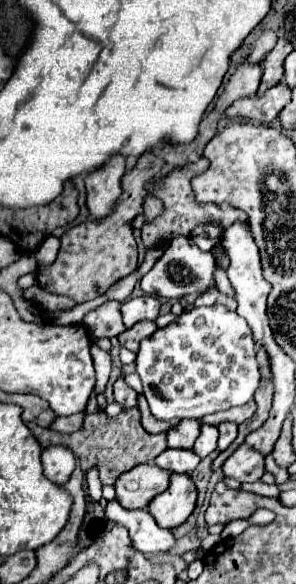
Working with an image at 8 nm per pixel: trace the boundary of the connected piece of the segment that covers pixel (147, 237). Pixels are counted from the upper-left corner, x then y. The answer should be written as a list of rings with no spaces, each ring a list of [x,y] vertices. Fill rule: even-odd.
[[[200,158],[198,162],[194,164],[188,164],[180,170],[174,170],[172,174],[168,174],[166,178],[162,178],[154,188],[154,196],[158,196],[166,210],[154,218],[152,222],[148,222],[144,228],[142,228],[142,242],[146,248],[152,248],[152,246],[166,246],[168,242],[172,242],[176,236],[192,236],[192,230],[198,226],[198,224],[214,224],[222,230],[228,230],[228,226],[232,226],[234,222],[244,222],[248,224],[248,216],[238,210],[238,208],[232,208],[232,206],[218,206],[218,204],[202,204],[198,206],[198,202],[194,202],[194,192],[192,192],[192,178],[206,172],[206,168],[210,166],[210,162],[206,158]]]

